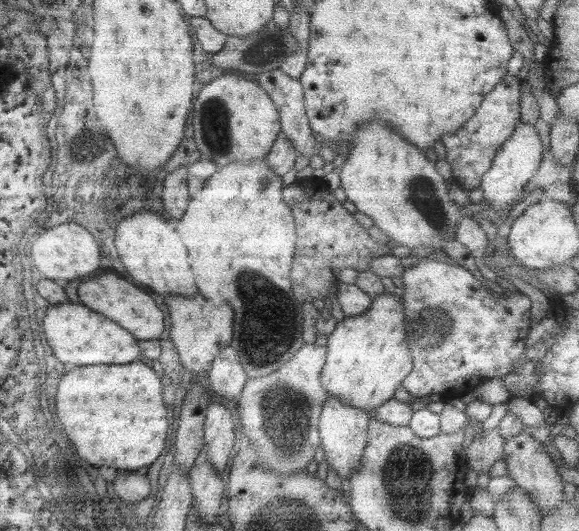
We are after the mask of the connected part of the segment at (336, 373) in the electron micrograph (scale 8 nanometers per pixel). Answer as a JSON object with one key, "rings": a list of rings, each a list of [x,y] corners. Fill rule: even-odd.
{"rings":[[[382,292],[371,298],[371,305],[361,315],[344,317],[327,335],[325,358],[319,381],[327,396],[371,414],[383,402],[393,398],[395,389],[412,367],[407,349],[405,316],[399,292]]]}

